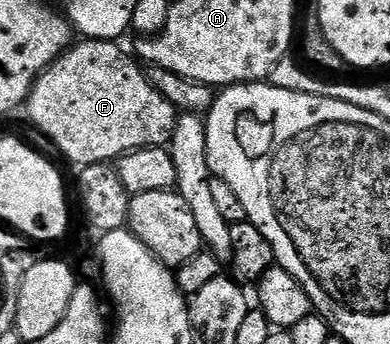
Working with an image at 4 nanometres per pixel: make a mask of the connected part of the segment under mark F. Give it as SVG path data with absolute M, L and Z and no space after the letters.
M84 38L79 42L65 50L32 85L26 101L29 118L76 166L115 162L138 148L167 145L178 110L136 69L137 61L110 40Z

